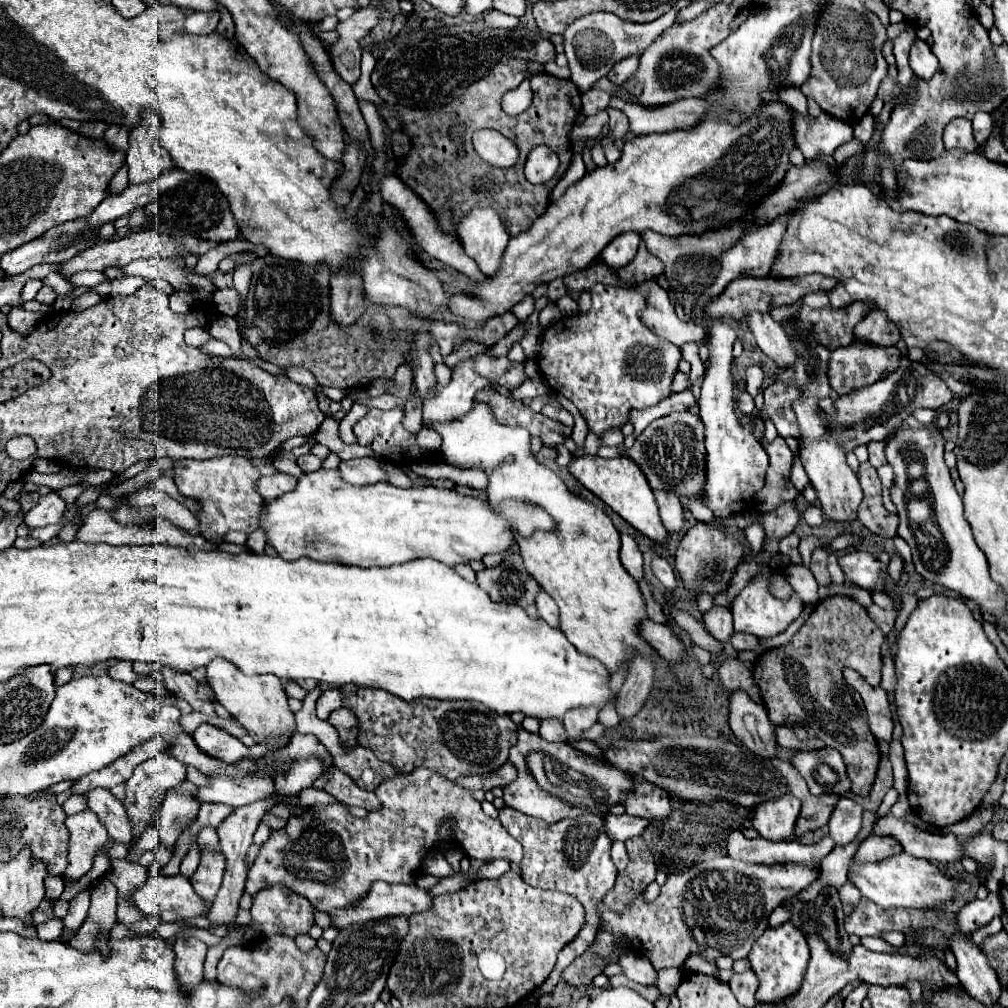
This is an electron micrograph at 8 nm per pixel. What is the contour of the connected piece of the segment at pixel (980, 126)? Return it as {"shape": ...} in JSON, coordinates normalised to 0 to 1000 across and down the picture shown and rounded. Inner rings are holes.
{"shape":[[[971,111],[965,117],[965,135],[969,139],[969,143],[973,145],[975,141],[979,141],[979,137],[983,135],[985,129],[985,121],[983,121],[983,113],[979,111]]]}

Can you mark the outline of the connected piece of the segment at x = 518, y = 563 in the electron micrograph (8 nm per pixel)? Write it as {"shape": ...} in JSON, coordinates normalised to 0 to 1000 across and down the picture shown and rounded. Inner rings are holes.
{"shape":[[[513,546],[503,548],[495,563],[481,563],[473,567],[473,579],[485,589],[487,595],[503,601],[519,601],[527,613],[535,613],[531,591],[537,587],[537,581],[525,571]]]}

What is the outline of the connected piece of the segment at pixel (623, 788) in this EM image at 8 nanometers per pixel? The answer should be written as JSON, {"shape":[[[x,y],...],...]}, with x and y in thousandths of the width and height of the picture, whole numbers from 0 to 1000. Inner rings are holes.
{"shape":[[[519,722],[513,724],[513,738],[507,742],[505,756],[509,756],[515,764],[515,770],[511,776],[507,776],[503,782],[499,782],[499,794],[503,800],[523,808],[537,812],[543,817],[551,817],[559,812],[572,812],[578,808],[600,808],[606,800],[616,798],[618,790],[628,784],[628,770],[620,764],[614,764],[612,760],[592,752],[584,750],[563,736],[547,738],[539,734],[535,728],[527,728]],[[537,746],[541,750],[541,766],[545,772],[545,784],[537,782],[531,774],[527,762],[525,762],[525,748]]]}

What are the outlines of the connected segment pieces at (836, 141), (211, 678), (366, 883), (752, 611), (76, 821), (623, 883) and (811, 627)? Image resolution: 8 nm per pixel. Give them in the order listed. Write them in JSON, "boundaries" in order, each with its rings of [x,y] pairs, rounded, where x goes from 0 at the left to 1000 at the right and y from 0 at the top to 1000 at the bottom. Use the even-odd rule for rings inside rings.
{"boundaries":[[[[789,111],[789,145],[797,151],[801,159],[807,159],[811,153],[826,153],[828,147],[846,137],[846,125],[832,121],[822,113],[813,117],[797,117]]],[[[211,655],[205,661],[205,679],[211,683],[213,692],[223,700],[223,704],[245,724],[253,738],[263,738],[267,746],[283,742],[293,726],[293,708],[287,704],[285,688],[275,671],[243,671],[225,655]]],[[[414,762],[412,766],[402,770],[388,770],[380,774],[371,787],[380,796],[380,802],[366,806],[364,812],[356,813],[348,810],[344,802],[334,796],[328,800],[313,800],[311,804],[307,804],[297,812],[287,812],[283,823],[271,823],[269,831],[257,841],[257,849],[245,867],[243,887],[255,887],[259,881],[279,875],[289,883],[293,883],[295,887],[307,891],[309,899],[314,901],[316,905],[328,907],[328,903],[344,901],[356,895],[356,891],[360,891],[360,887],[364,887],[368,877],[374,873],[380,873],[384,877],[410,877],[422,847],[428,845],[430,839],[436,835],[438,819],[445,815],[449,815],[447,833],[455,841],[459,841],[459,845],[465,851],[471,851],[477,855],[501,851],[513,859],[517,857],[519,843],[515,835],[511,835],[511,831],[505,829],[505,825],[497,819],[497,815],[485,812],[465,784],[451,780],[449,776],[445,776],[443,772],[436,770],[430,764]]],[[[759,562],[755,563],[755,567],[745,575],[743,581],[739,581],[735,585],[735,589],[727,595],[727,603],[725,603],[725,609],[727,609],[727,621],[729,621],[729,627],[737,627],[737,629],[747,629],[751,633],[767,633],[775,627],[781,625],[781,621],[791,615],[797,607],[797,597],[787,589],[785,595],[771,595],[763,589],[761,581],[763,581],[763,573],[765,573],[765,563]]],[[[90,804],[66,810],[64,819],[68,825],[68,857],[63,865],[63,871],[78,873],[92,859],[92,851],[98,841],[108,833],[108,827]]],[[[636,829],[624,831],[620,839],[624,847],[624,859],[622,863],[612,867],[610,881],[604,883],[598,891],[598,895],[602,895],[602,901],[610,905],[620,903],[622,895],[628,895],[640,883],[640,879],[650,873],[652,867],[650,849],[644,845],[644,839]]],[[[824,591],[813,597],[818,597],[818,599],[811,599],[811,601],[816,601],[818,607],[807,607],[807,611],[803,611],[803,615],[791,625],[791,629],[781,641],[765,643],[749,655],[749,677],[755,685],[765,716],[775,720],[779,716],[779,710],[793,710],[797,716],[803,716],[803,722],[809,726],[811,732],[814,732],[820,740],[826,740],[834,746],[836,756],[840,760],[840,768],[844,772],[844,786],[852,790],[860,790],[868,776],[874,746],[868,730],[862,724],[856,694],[842,679],[838,679],[836,663],[842,661],[850,665],[862,679],[870,681],[874,675],[874,641],[878,631],[860,611],[860,605],[854,599],[850,599],[846,593]],[[820,597],[826,599],[826,605],[822,605]]]]}

